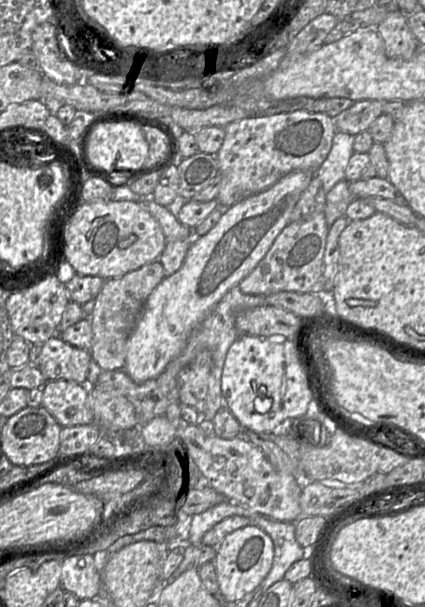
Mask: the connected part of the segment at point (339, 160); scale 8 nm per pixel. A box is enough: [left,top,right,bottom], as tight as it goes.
[315,131,355,192]

